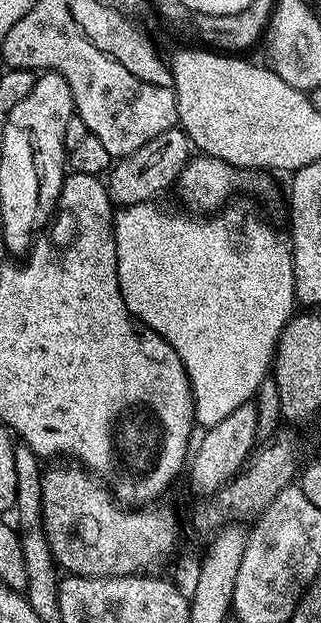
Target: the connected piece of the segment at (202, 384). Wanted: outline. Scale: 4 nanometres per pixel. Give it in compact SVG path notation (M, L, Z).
M142 202L136 206L122 207L115 215L115 247L117 248L117 280L121 288L121 296L129 308L136 323L150 328L165 339L181 356L181 364L189 376L189 384L193 392L195 420L200 427L206 428L225 420L229 412L241 408L241 404L252 401L259 385L268 377L273 366L275 346L279 342L281 332L297 310L295 301L295 273L291 259L291 247L267 222L262 222L255 214L250 214L243 206L228 204L210 216L192 216L190 213L174 214L171 210L159 206L155 202Z

